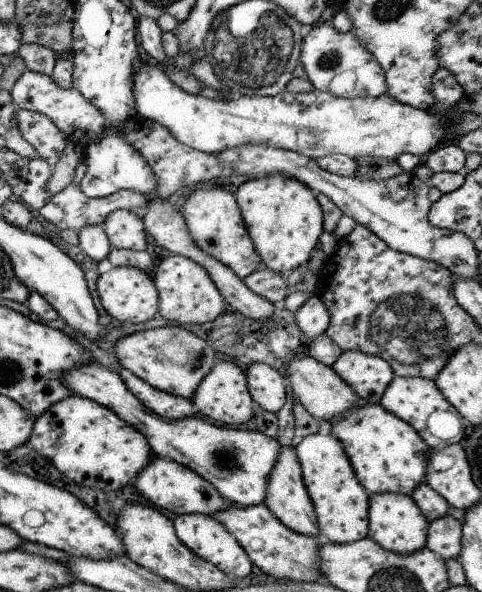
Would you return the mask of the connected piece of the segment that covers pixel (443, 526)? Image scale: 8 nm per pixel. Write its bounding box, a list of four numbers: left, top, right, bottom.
[426,514,462,561]

